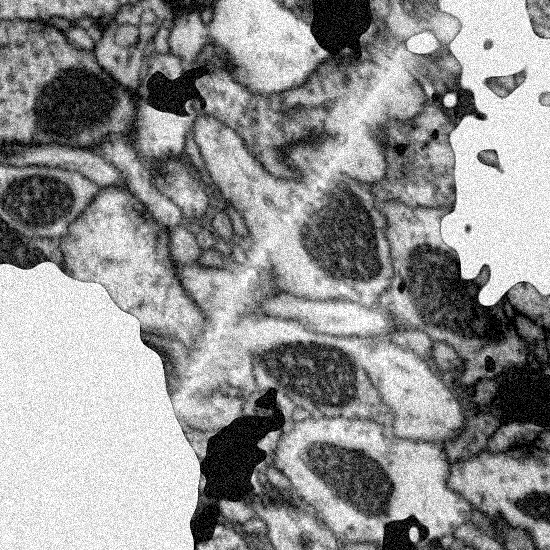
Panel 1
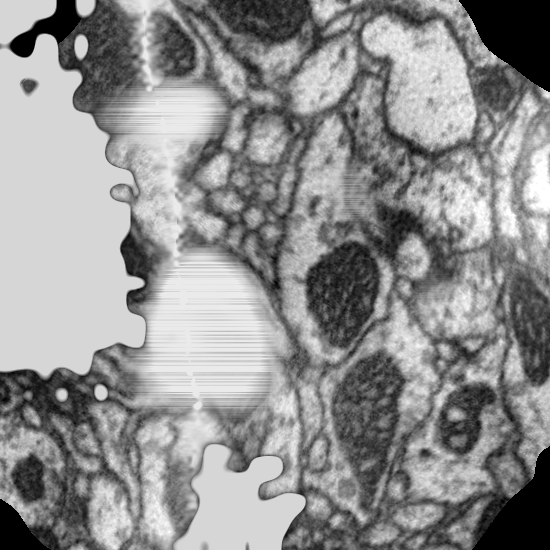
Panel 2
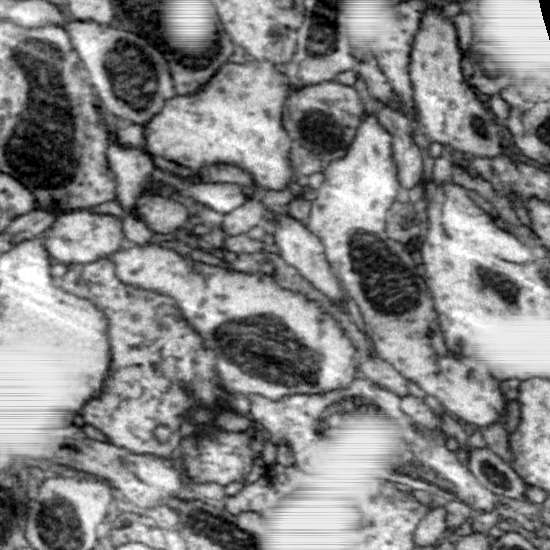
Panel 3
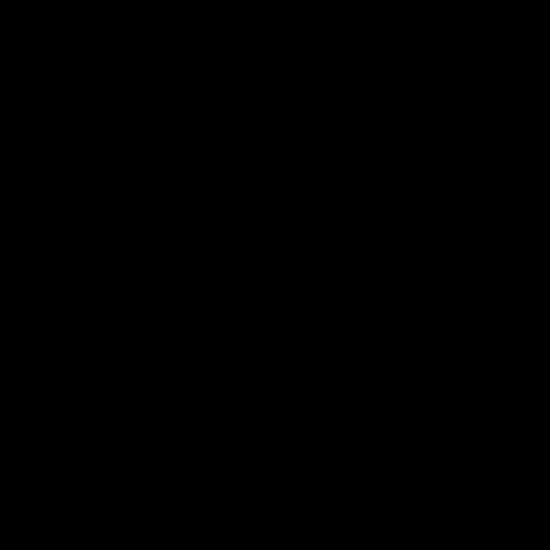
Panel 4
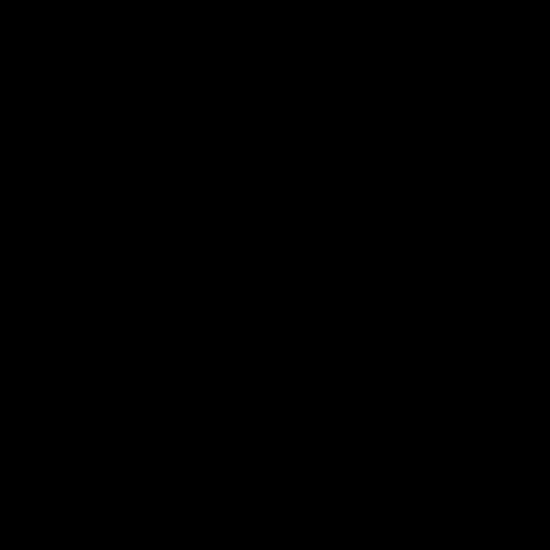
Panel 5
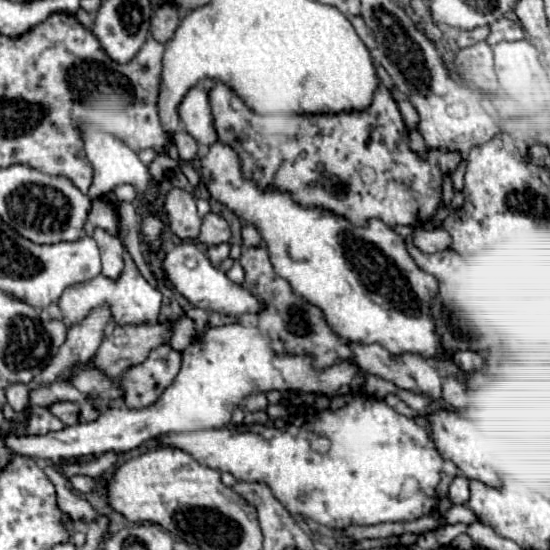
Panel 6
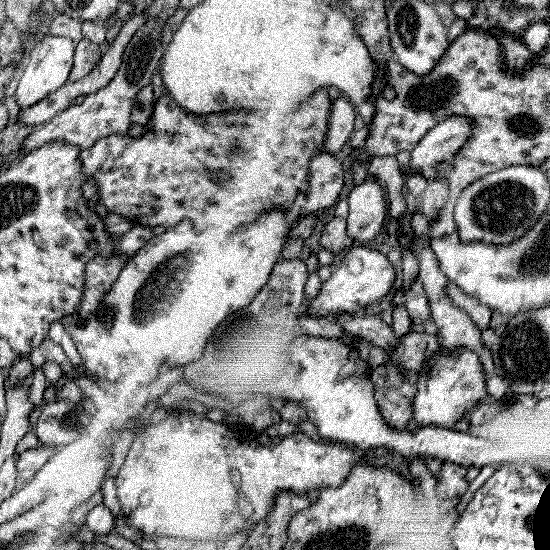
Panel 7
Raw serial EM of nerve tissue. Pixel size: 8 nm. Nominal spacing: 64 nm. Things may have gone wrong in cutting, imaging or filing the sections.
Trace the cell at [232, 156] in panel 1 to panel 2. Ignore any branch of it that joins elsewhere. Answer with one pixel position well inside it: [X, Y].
[334, 279]

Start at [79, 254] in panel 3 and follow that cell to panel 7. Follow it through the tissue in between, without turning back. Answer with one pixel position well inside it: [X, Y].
[340, 124]

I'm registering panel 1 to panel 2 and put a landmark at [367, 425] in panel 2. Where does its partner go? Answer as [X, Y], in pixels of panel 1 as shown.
[465, 311]

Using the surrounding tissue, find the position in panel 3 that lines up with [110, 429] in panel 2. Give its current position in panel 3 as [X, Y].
[473, 181]

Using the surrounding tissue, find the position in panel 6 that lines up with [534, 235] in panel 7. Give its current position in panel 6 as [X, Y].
[8, 240]

